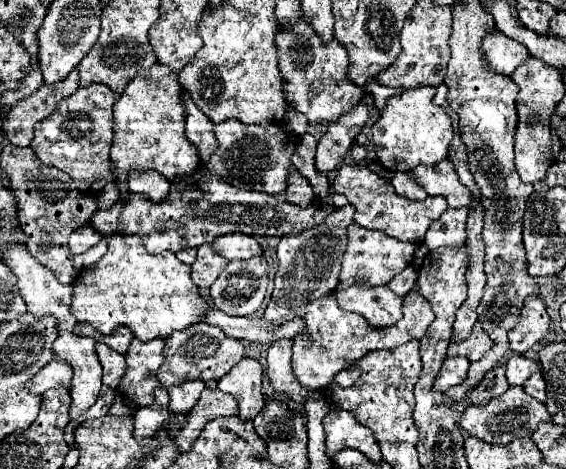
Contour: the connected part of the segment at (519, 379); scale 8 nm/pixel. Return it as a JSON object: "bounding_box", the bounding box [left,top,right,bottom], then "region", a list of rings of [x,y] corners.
{"bounding_box":[506,355,540,385],"region":[[[512,355],[506,363],[506,377],[510,385],[524,385],[524,381],[540,369],[538,361],[528,359],[524,355]]]}

